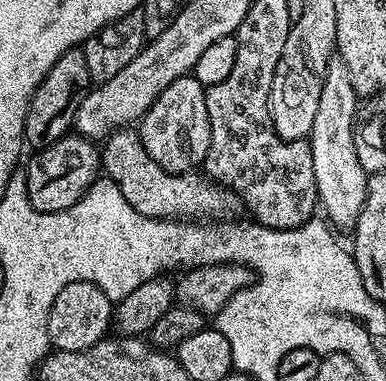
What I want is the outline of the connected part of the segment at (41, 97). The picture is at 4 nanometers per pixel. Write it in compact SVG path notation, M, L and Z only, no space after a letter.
M82 47L71 48L61 54L61 58L53 62L53 68L49 70L49 74L45 74L29 102L29 110L23 123L24 141L32 149L38 150L48 148L50 144L55 144L61 137L68 135L75 123L77 110L92 87L93 81L89 74L89 66L85 66Z

